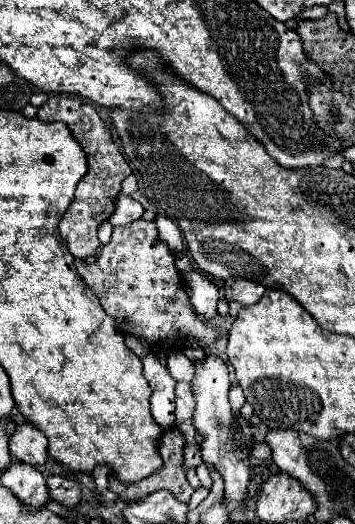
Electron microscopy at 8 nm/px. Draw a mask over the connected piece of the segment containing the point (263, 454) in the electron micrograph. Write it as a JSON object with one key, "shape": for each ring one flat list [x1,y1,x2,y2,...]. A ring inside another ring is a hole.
{"shape":[[255,443,254,447,251,450,251,455,262,462,265,462,268,459,269,462,272,461,272,453,266,443]]}

